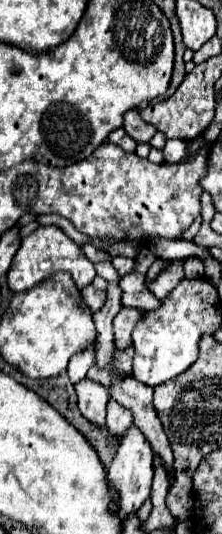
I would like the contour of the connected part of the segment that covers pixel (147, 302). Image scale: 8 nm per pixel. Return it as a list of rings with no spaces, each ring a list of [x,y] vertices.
[[[140,251],[138,253],[134,269],[120,279],[122,305],[134,309],[154,309],[154,307],[158,307],[158,299],[144,285],[146,271],[154,261],[156,261],[156,255],[152,251]]]

